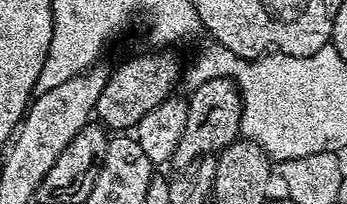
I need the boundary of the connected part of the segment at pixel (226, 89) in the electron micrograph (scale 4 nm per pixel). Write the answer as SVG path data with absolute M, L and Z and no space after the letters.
M231 77L206 79L206 83L195 86L191 92L186 97L186 127L182 131L182 139L178 139L178 147L174 147L170 162L171 168L176 171L185 169L202 157L219 154L220 150L241 136L242 99L240 88Z

